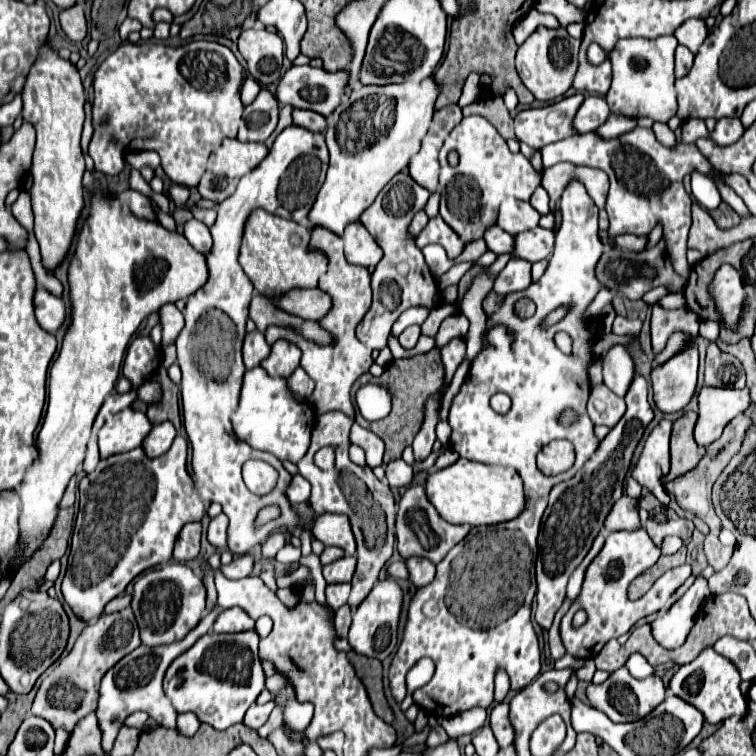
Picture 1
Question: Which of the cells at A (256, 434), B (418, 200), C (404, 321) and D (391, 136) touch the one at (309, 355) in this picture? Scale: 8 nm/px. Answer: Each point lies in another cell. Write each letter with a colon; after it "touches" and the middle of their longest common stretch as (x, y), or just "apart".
A: touches (311, 408)
B: touches (363, 317)
C: apart
D: touches (327, 230)

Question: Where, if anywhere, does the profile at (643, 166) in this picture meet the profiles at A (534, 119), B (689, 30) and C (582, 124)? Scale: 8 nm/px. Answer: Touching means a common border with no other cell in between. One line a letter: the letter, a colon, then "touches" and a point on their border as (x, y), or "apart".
A: touches (556, 141)
B: apart
C: touches (584, 132)

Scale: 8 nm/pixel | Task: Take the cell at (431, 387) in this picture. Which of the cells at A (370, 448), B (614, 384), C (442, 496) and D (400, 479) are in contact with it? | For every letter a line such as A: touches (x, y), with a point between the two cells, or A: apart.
A: touches (377, 436)
B: apart
C: apart
D: touches (392, 460)

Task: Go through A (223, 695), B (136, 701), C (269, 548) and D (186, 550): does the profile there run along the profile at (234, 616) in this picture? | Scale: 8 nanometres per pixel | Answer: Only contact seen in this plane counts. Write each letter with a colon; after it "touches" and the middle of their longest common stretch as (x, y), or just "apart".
A: touches (230, 633)
B: touches (215, 620)
C: apart
D: apart

